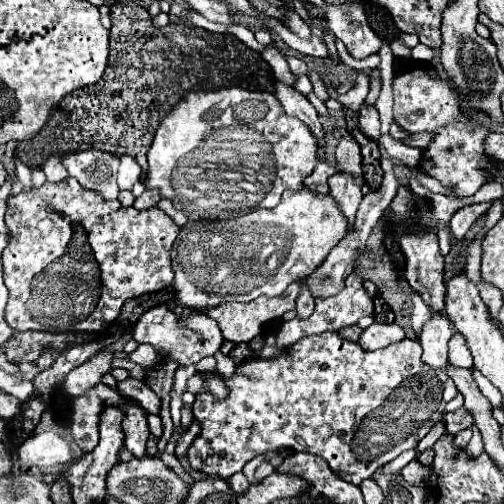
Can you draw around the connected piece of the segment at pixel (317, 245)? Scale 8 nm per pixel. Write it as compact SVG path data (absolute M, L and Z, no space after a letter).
M301 189L299 193L285 191L277 207L257 209L237 219L221 219L213 223L191 221L181 227L171 249L171 265L175 271L175 297L181 305L199 311L207 311L211 307L233 301L249 303L259 295L277 297L287 289L289 283L309 277L309 273L313 273L313 269L321 265L329 251L345 237L345 229L347 219L337 209L331 195L317 195L307 189Z

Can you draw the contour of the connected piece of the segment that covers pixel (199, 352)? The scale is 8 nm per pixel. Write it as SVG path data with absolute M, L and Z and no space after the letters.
M157 305L141 315L133 327L133 339L137 343L149 343L157 351L161 363L177 361L179 365L199 363L207 355L215 355L223 345L223 335L217 321L207 317L207 313L191 313L187 317L177 317L165 305Z

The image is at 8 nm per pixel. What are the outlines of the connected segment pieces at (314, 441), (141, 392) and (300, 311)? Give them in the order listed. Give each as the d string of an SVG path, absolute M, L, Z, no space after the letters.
M327 331L299 339L273 359L251 359L225 381L231 397L219 401L207 393L197 395L191 409L201 431L187 451L187 461L193 469L211 477L229 479L253 457L291 447L323 457L337 477L359 485L403 451L417 447L429 429L443 419L445 405L457 395L453 379L443 369L425 365L421 353L423 347L415 339L403 339L379 351L365 351L359 343Z
M128 377L126 380L118 382L117 388L137 401L148 413L159 414L160 399L142 380Z
M305 287L303 293L299 293L299 297L297 297L297 315L301 319L307 319L313 313L313 309L315 309L315 297Z

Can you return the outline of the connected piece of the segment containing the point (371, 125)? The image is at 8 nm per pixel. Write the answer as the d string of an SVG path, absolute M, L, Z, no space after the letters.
M361 107L359 113L359 131L369 139L369 141L379 141L381 133L379 133L379 113L375 107Z

